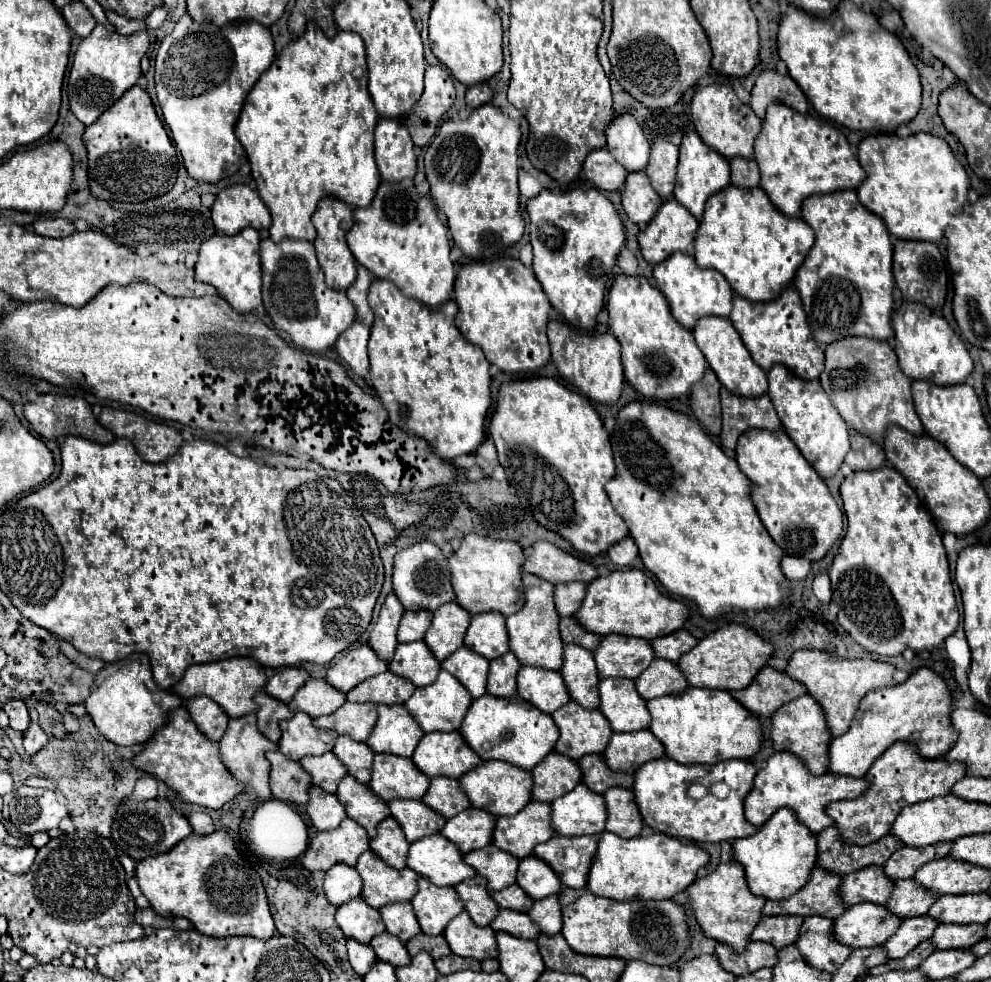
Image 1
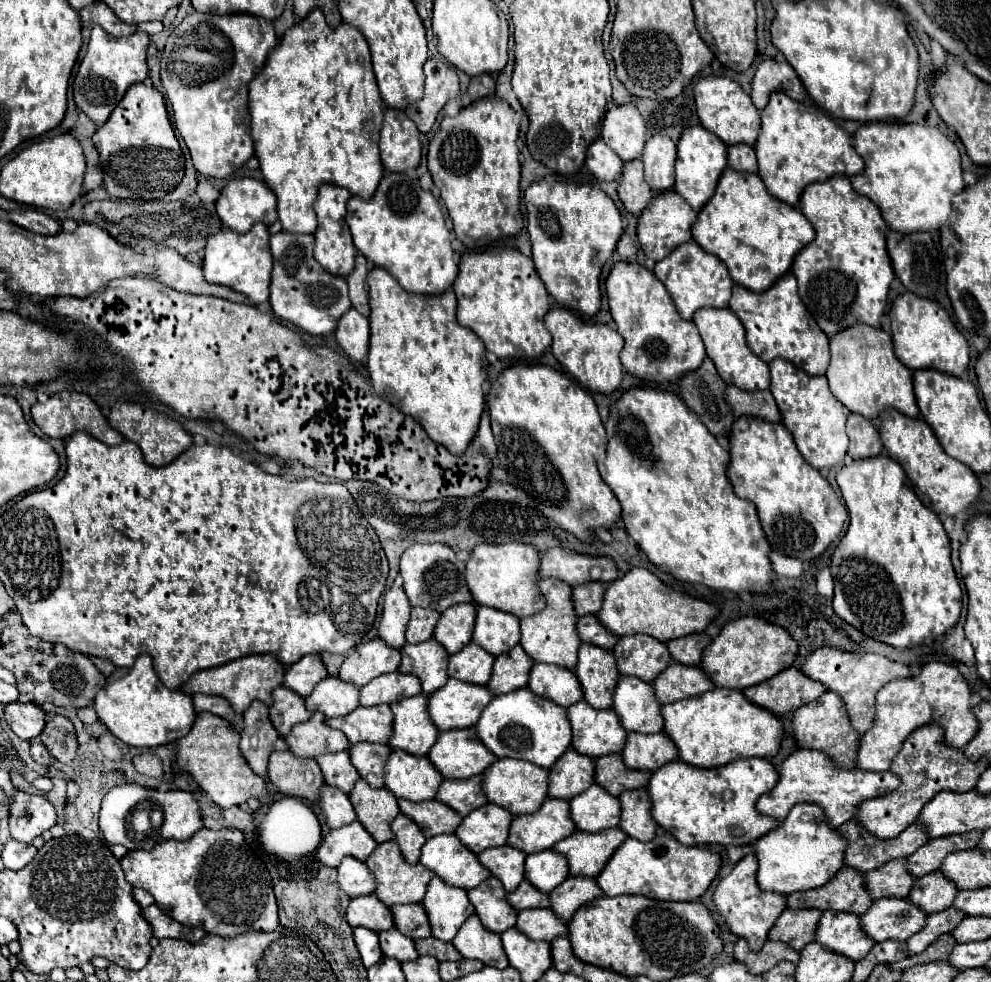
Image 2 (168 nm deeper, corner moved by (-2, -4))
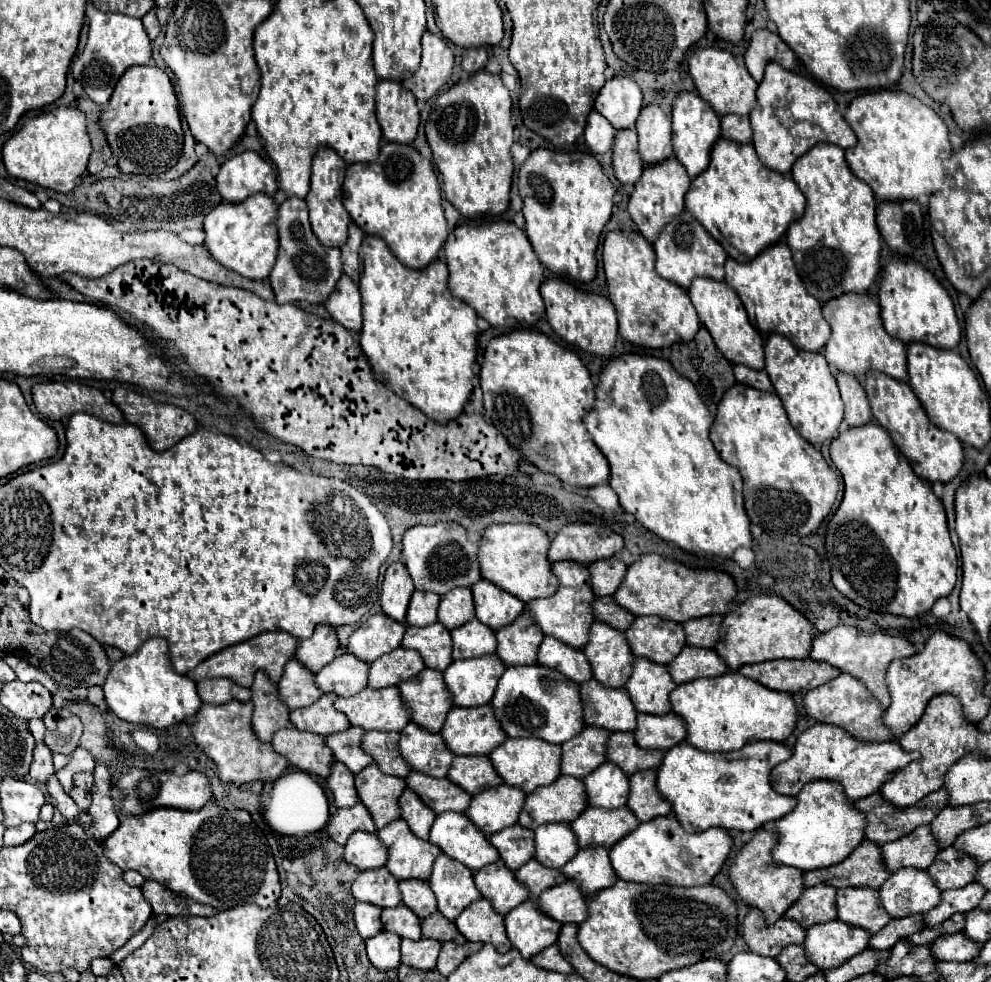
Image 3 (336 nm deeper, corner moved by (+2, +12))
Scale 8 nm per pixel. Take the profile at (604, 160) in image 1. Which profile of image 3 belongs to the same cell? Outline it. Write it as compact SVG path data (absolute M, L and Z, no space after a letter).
M592 110L590 116L588 116L586 132L584 132L588 148L594 154L604 154L604 152L608 152L612 148L614 136L616 136L616 130L610 126L610 122L600 112Z

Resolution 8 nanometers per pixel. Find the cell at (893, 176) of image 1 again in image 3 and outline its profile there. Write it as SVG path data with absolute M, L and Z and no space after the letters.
M878 90L856 96L844 118L858 138L858 144L846 150L846 162L854 176L872 188L878 200L918 200L944 186L944 160L952 154L952 148L944 120L930 106L902 90Z

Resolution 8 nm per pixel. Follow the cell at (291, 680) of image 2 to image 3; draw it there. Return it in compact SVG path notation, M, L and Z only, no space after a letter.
M318 624L314 634L300 642L294 658L298 658L312 672L318 672L338 656L338 650L340 642L336 636L336 628L330 624Z

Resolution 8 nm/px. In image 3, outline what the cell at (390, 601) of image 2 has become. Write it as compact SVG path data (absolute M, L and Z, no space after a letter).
M404 562L390 564L382 582L382 610L390 618L404 622L412 592L414 584L410 572L404 568Z

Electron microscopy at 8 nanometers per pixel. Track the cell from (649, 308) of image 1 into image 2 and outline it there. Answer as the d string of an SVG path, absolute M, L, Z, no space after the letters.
M616 262L606 280L606 296L618 334L626 342L620 362L632 376L650 384L668 384L694 372L706 358L698 328L680 318L664 284L644 266Z

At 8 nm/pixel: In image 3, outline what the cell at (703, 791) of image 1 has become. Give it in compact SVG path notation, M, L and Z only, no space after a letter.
M758 740L750 742L740 750L726 752L726 754L712 754L694 748L688 742L680 742L678 746L670 748L664 754L664 762L658 768L658 790L660 794L672 804L674 814L682 828L686 832L702 832L714 826L726 828L726 830L758 830L766 822L780 820L782 816L790 814L796 806L796 798L778 794L772 784L770 784L770 772L776 764L788 760L792 756L792 750L786 748L780 742L770 742L770 740Z

